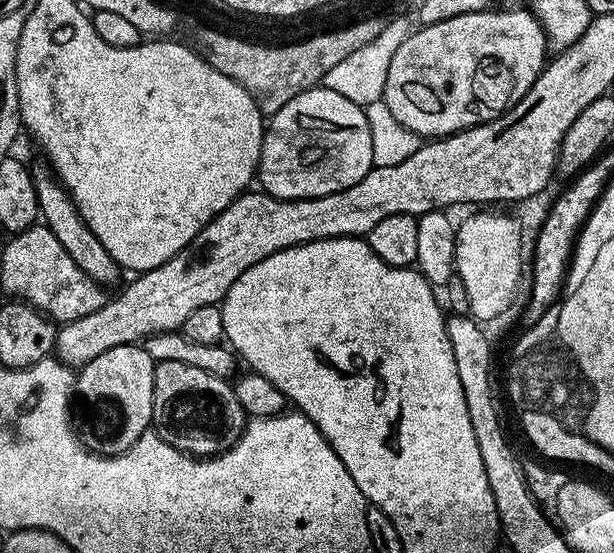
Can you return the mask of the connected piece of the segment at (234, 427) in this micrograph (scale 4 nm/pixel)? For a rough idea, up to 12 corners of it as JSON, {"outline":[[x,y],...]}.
{"outline":[[156,364],[152,427],[197,457],[236,444],[229,380]]}

